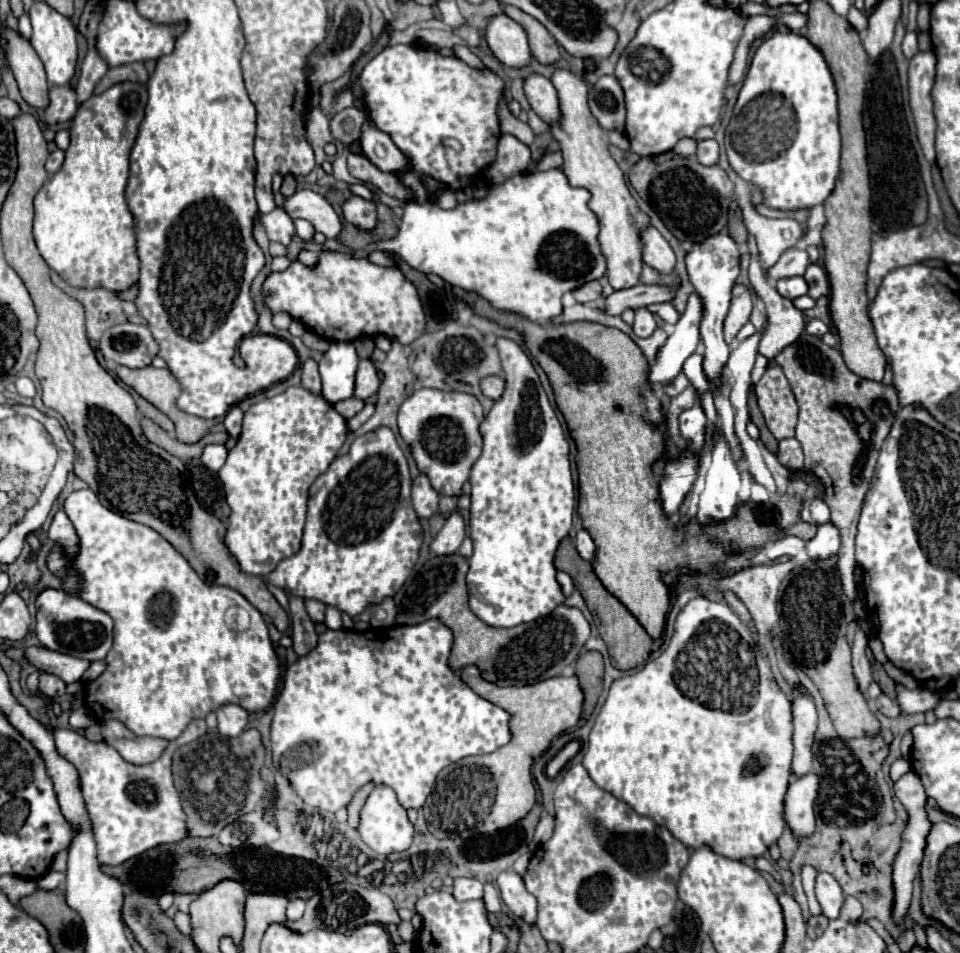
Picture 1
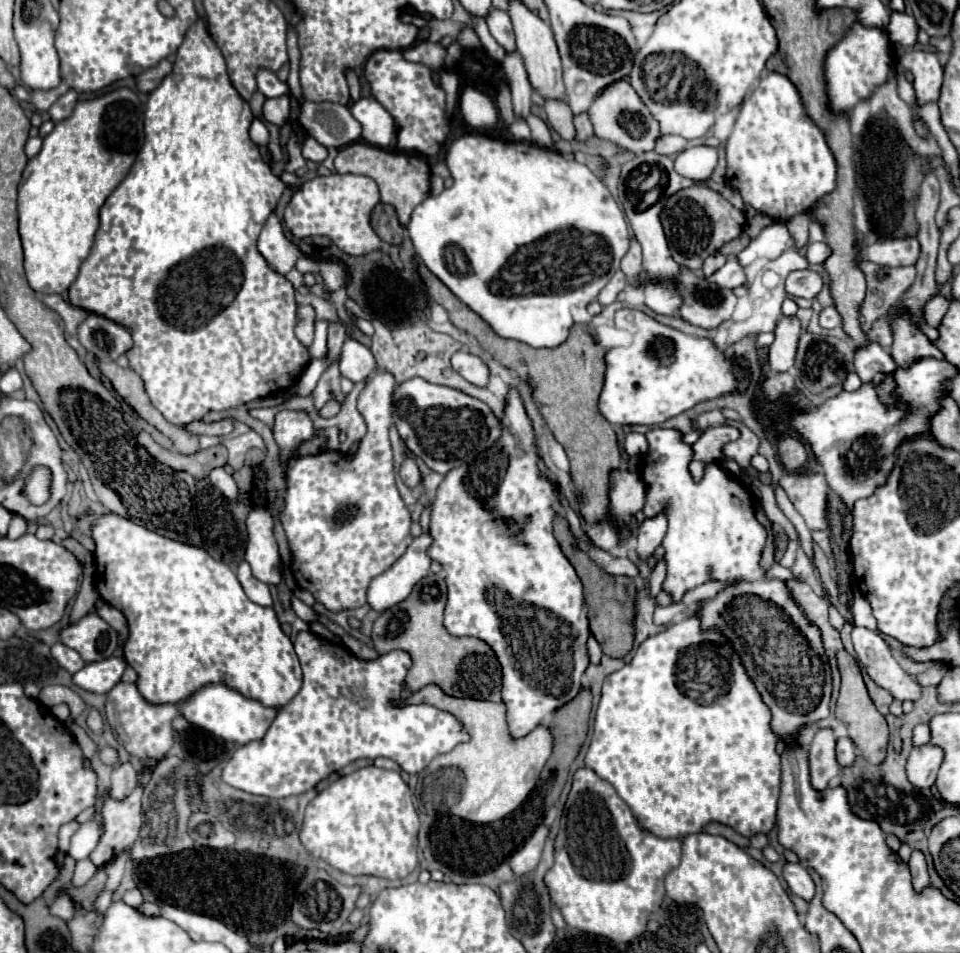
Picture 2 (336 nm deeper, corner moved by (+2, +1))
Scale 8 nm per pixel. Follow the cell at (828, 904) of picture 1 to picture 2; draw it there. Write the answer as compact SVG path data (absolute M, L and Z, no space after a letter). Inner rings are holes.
M785 863L783 877L785 877L789 889L797 897L801 897L805 901L813 899L813 895L815 895L815 883L813 883L811 875L807 873L807 869L803 865L799 865L799 863Z

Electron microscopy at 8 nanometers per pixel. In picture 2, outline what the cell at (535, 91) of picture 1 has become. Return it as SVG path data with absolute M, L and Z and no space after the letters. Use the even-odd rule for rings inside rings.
M493 9L485 21L487 21L487 27L489 27L491 35L495 37L495 41L497 41L507 53L513 53L517 47L515 47L515 35L513 35L513 25L511 25L509 15L507 15L505 11Z

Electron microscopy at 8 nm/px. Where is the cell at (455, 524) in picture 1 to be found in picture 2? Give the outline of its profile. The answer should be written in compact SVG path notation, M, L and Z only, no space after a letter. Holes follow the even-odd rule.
M429 533L415 537L413 543L407 547L405 555L399 557L387 571L383 571L371 581L367 601L375 611L385 611L399 603L401 599L405 599L413 585L429 573L431 543L433 537Z

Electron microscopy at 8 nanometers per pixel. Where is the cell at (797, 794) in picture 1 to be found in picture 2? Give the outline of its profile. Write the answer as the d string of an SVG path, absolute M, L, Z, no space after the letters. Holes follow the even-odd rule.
M821 729L815 733L815 739L809 747L809 771L811 785L817 791L823 791L839 775L839 763L835 761L835 735L831 729Z

